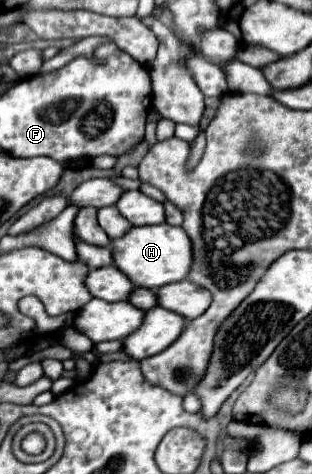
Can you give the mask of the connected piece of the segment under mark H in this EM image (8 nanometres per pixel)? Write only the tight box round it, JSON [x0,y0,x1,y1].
[110,223,192,289]

